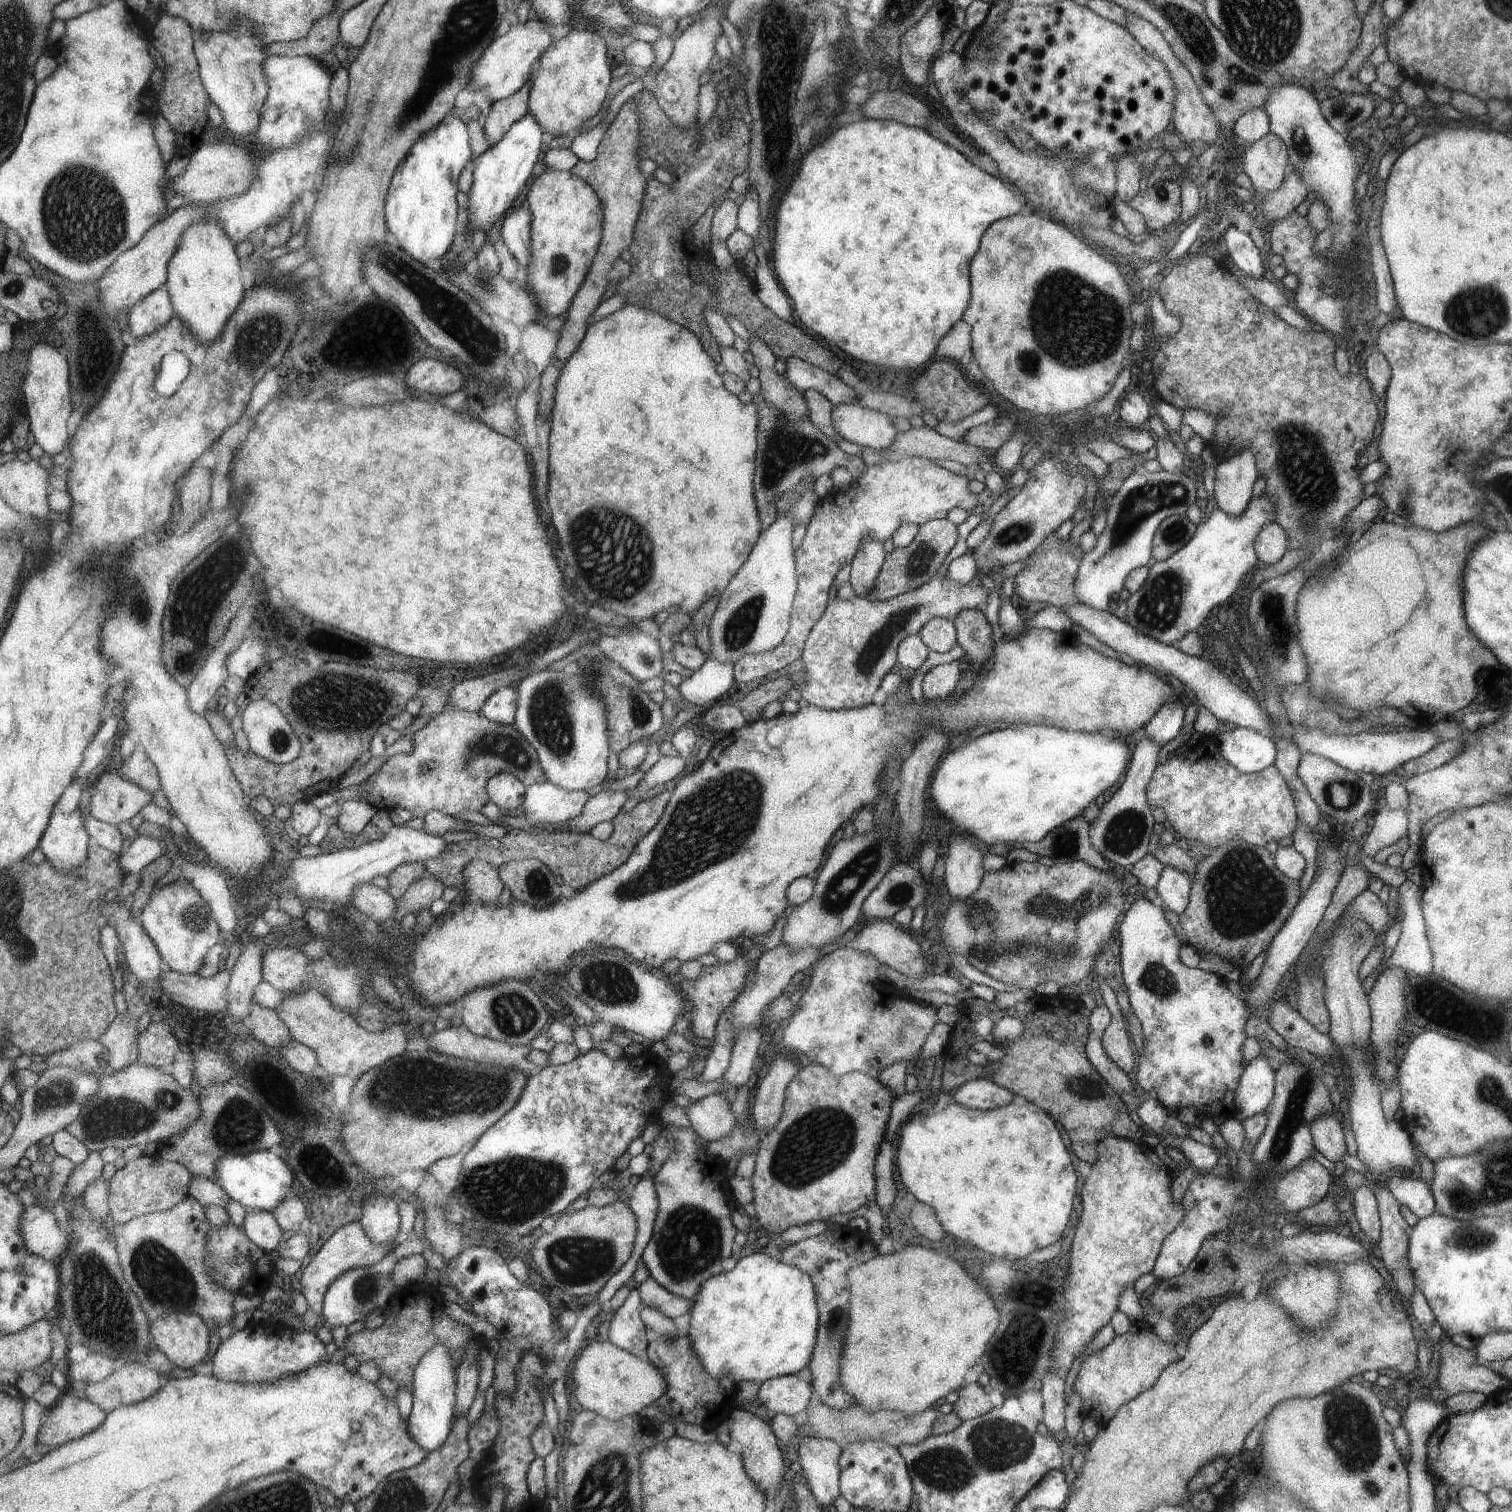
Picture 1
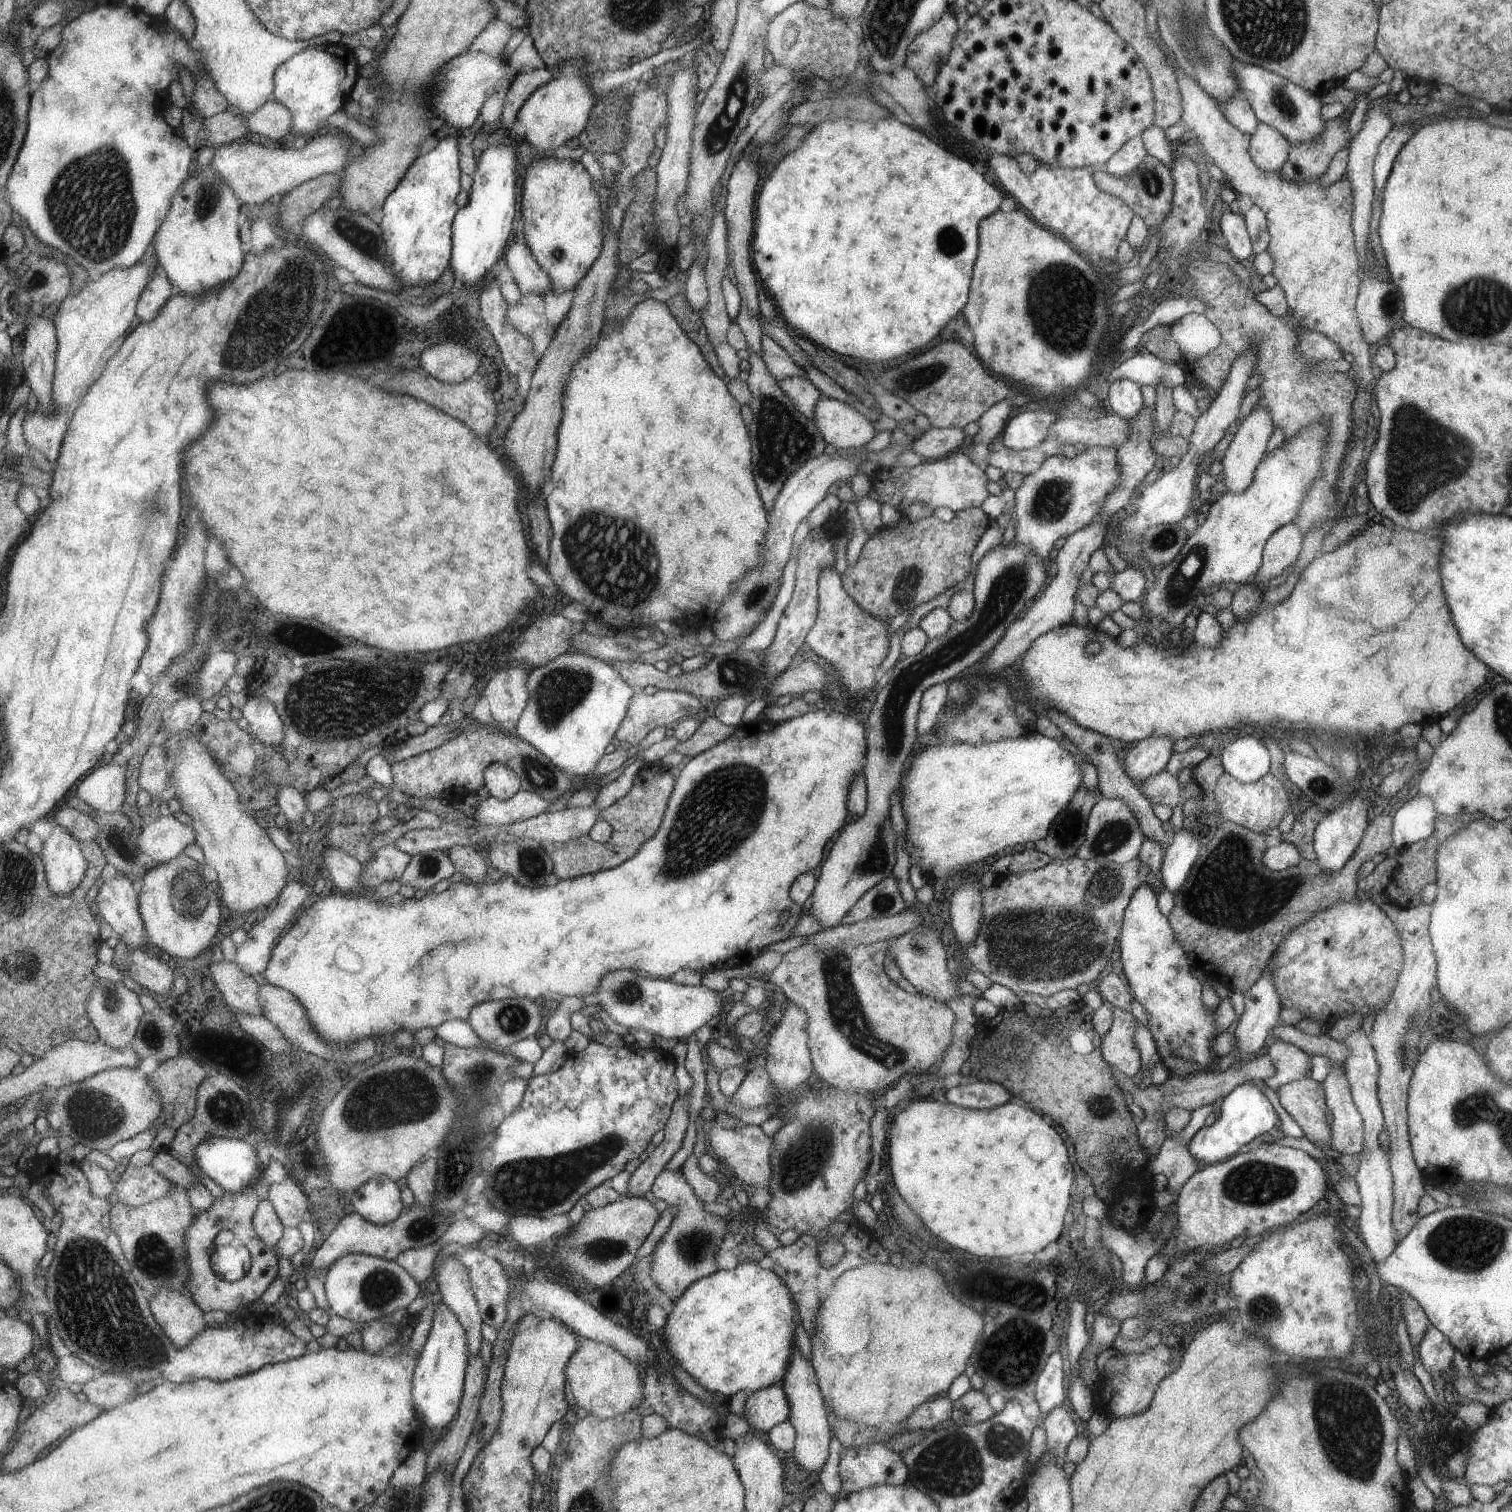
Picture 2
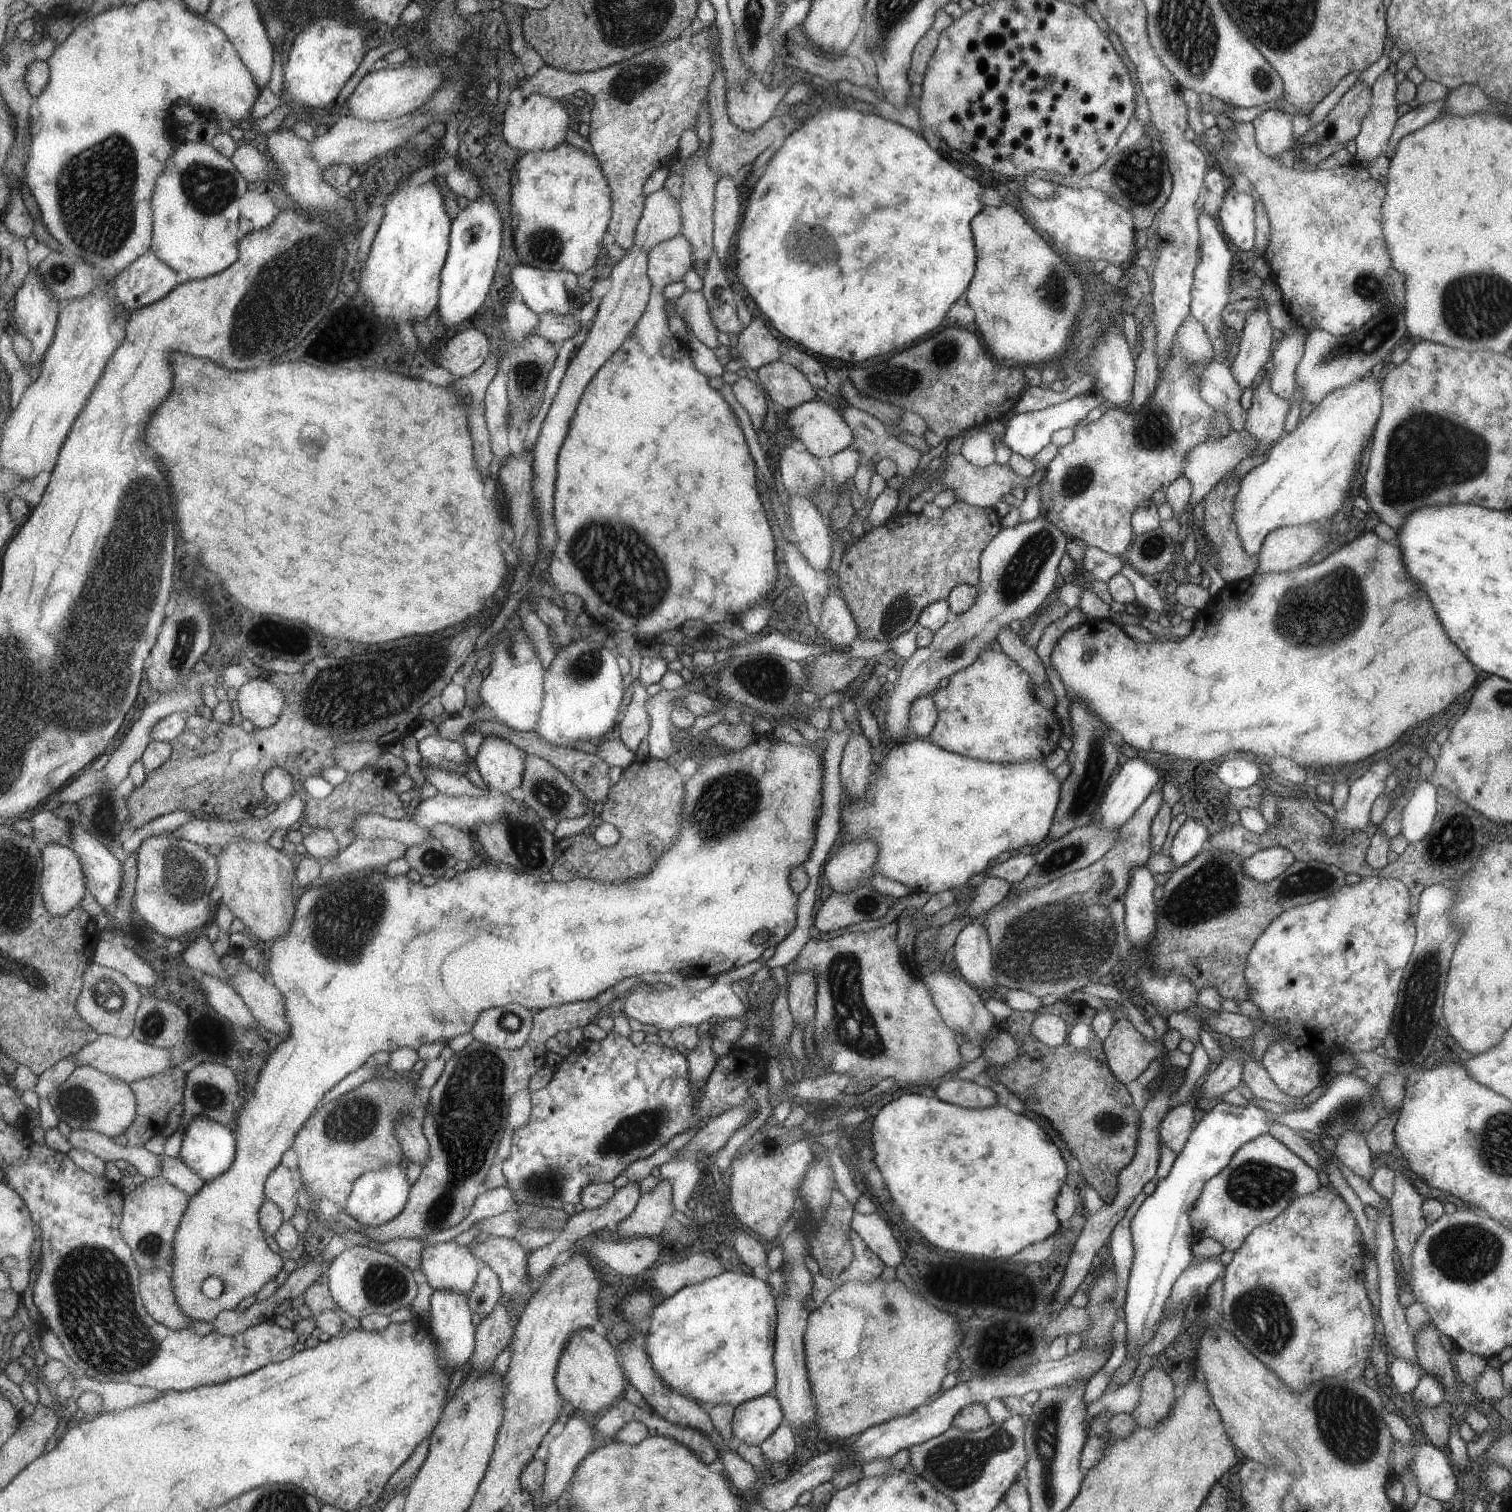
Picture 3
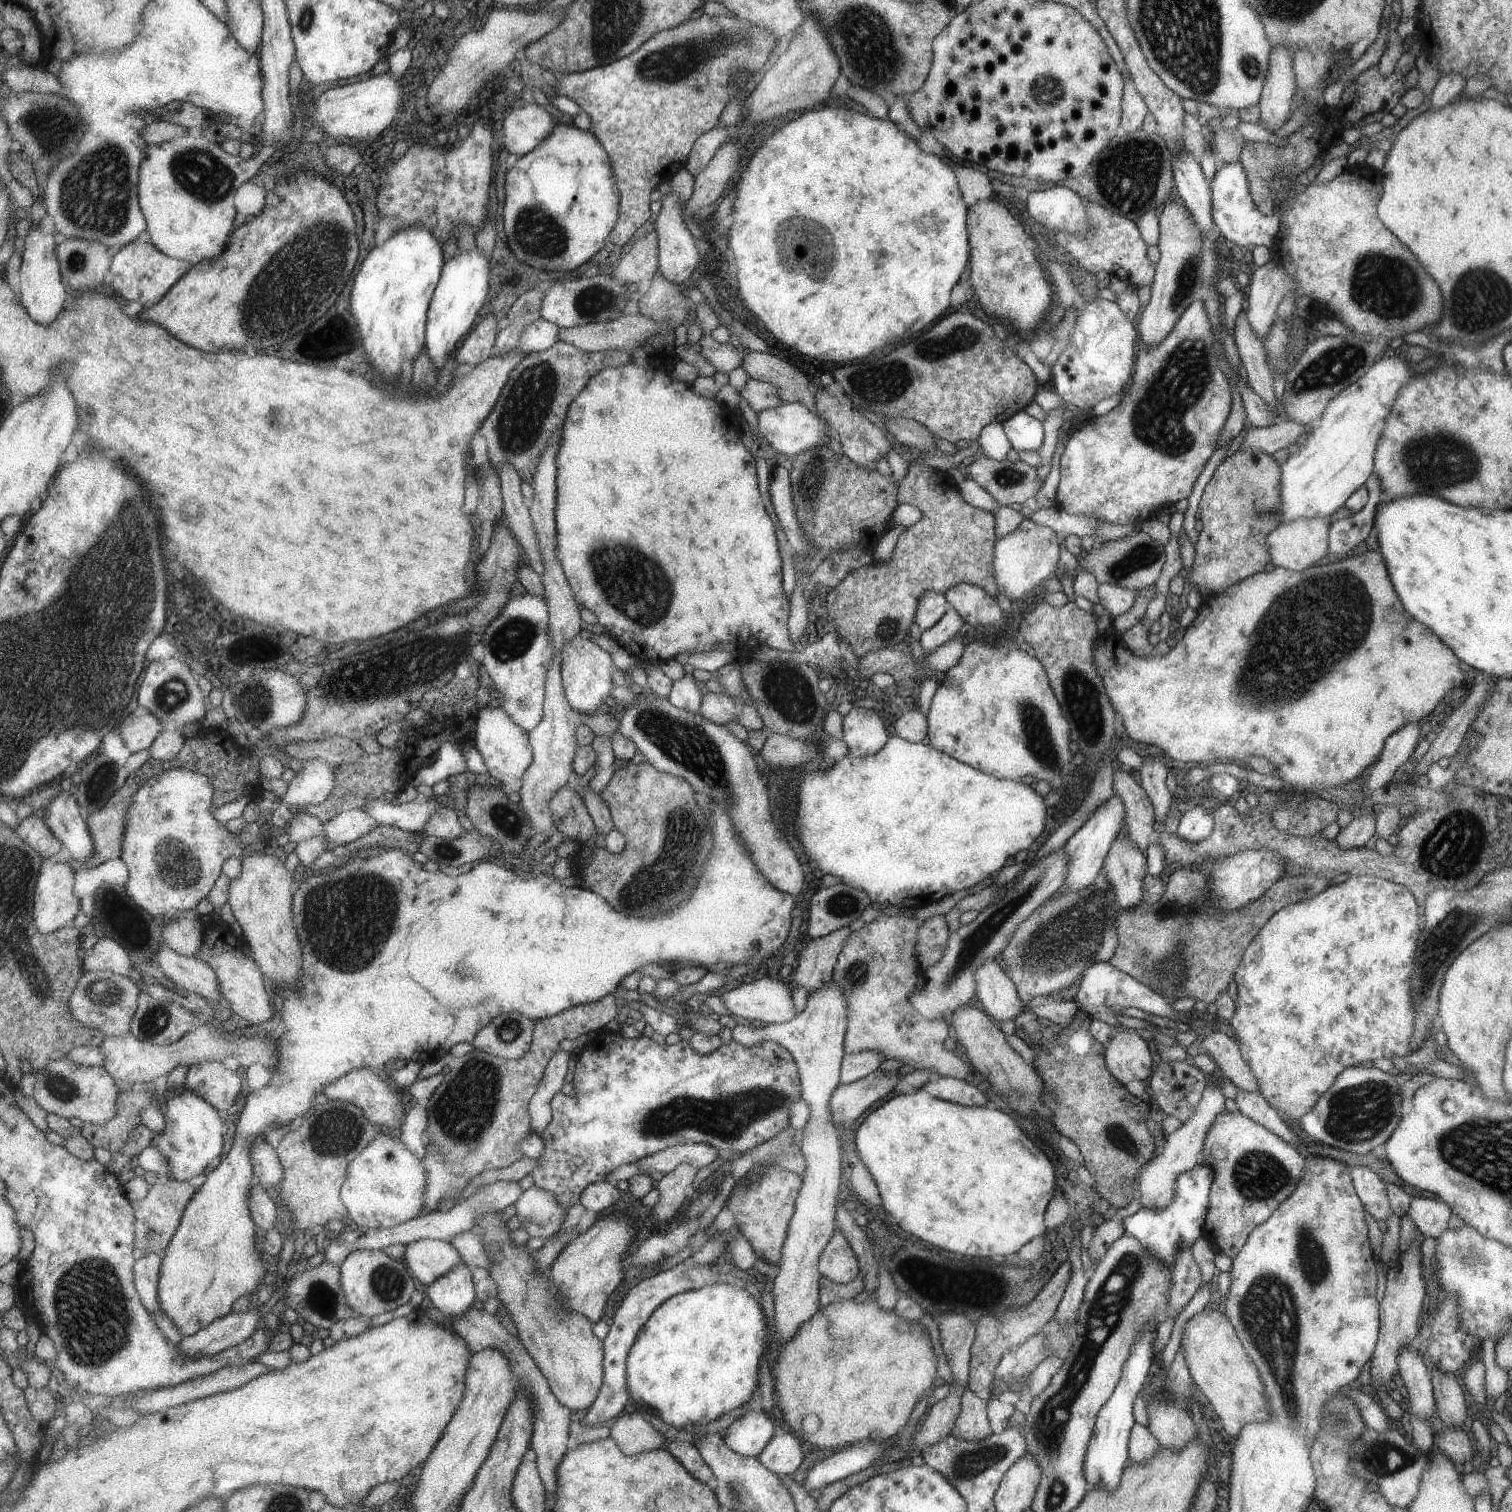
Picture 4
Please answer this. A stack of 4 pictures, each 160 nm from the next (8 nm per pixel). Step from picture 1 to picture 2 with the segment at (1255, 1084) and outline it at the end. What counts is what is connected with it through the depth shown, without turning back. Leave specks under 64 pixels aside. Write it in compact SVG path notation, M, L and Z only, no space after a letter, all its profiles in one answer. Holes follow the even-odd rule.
M1247 1081L1230 1090L1220 1105L1219 1117L1209 1126L1200 1127L1187 1145L1187 1150L1194 1158L1198 1168L1204 1168L1209 1163L1224 1161L1232 1157L1241 1146L1251 1142L1253 1138L1264 1132L1273 1132L1279 1125L1277 1113L1265 1094Z

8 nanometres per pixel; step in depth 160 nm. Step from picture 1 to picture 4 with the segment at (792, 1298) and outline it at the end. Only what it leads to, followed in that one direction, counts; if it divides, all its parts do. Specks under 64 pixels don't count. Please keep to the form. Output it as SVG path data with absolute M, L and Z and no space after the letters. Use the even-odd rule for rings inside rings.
M721 1278L711 1286L679 1292L659 1304L645 1320L629 1348L627 1380L630 1406L637 1406L675 1429L685 1423L699 1423L723 1416L727 1410L742 1406L753 1394L757 1364L767 1340L761 1306L745 1294L746 1290L727 1284ZM754 1407L735 1418L723 1431L724 1442L741 1456L757 1457L773 1437L774 1421L769 1413Z

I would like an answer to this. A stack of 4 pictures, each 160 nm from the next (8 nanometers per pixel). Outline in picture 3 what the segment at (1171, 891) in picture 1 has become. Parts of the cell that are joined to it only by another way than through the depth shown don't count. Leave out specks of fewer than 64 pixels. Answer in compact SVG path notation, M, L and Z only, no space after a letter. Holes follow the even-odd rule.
M1187 818L1169 844L1169 858L1174 869L1187 864L1201 855L1201 845L1208 839L1207 830L1200 820Z

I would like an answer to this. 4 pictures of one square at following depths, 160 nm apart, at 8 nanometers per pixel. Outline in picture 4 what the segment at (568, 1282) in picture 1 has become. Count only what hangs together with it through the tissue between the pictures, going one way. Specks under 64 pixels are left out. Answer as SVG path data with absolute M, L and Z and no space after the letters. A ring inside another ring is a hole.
M683 1163L663 1174L659 1182L655 1183L658 1199L651 1208L648 1208L648 1215L655 1221L667 1222L667 1218L671 1218L686 1199L685 1188L694 1184L698 1172L699 1169L693 1168L691 1164Z

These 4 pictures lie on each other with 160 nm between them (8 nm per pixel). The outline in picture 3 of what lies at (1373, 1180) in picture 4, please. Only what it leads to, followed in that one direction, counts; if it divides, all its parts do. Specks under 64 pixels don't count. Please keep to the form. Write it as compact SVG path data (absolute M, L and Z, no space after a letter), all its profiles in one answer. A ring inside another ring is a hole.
M1345 1130L1341 1136L1334 1139L1337 1146L1334 1146L1333 1154L1343 1166L1347 1166L1353 1174L1369 1183L1375 1170L1372 1166L1372 1154L1367 1150L1365 1136L1366 1132Z

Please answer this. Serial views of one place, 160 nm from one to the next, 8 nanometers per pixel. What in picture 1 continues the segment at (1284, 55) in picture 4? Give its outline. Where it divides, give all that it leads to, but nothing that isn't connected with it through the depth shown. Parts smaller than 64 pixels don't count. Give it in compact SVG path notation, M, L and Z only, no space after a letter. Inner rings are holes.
M1269 132L1252 142L1242 154L1241 168L1257 196L1275 190L1292 169L1283 139Z

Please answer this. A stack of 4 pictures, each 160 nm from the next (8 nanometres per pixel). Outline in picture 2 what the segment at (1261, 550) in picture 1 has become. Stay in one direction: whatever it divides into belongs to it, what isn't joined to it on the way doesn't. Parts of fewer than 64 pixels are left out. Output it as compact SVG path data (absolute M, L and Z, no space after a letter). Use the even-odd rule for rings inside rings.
M1295 523L1284 524L1273 532L1264 544L1263 560L1254 576L1254 582L1270 580L1281 574L1283 568L1295 563L1303 546L1303 532Z

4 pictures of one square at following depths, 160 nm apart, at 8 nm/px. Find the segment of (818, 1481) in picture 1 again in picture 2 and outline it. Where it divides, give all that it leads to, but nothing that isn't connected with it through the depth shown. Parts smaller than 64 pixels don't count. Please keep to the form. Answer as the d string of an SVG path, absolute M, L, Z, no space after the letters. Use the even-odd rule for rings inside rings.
M797 1350L792 1356L791 1364L786 1369L781 1386L788 1399L788 1421L795 1429L794 1447L792 1448L796 1464L800 1469L806 1469L819 1475L821 1467L827 1458L827 1444L829 1444L829 1426L827 1425L826 1410L823 1407L818 1378L811 1363Z

